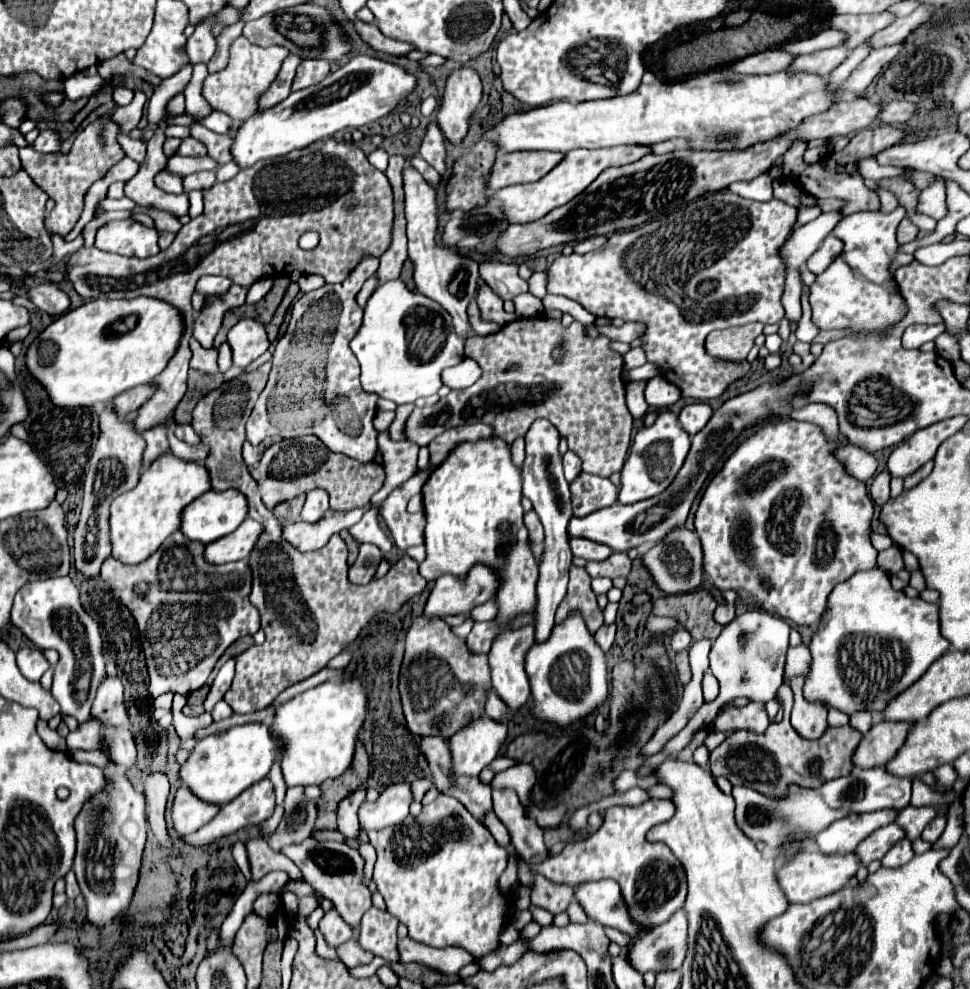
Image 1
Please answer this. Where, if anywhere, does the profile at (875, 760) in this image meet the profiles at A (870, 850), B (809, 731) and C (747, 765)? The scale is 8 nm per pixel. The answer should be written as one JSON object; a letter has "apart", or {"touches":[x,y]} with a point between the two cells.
{"A":"apart","B":"apart","C":{"touches":[853,751]}}

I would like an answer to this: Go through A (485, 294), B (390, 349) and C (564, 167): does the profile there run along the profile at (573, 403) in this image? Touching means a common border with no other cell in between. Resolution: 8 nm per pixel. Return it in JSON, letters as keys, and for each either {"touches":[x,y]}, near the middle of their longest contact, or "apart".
{"A":{"touches":[509,322]},"B":{"touches":[464,348]},"C":"apart"}

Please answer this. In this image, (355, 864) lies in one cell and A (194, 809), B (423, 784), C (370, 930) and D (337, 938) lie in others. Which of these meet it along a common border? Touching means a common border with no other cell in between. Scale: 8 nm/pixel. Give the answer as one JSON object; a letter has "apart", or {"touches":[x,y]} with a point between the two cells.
{"A":"apart","B":"apart","C":{"touches":[361,917]},"D":{"touches":[343,918]}}

